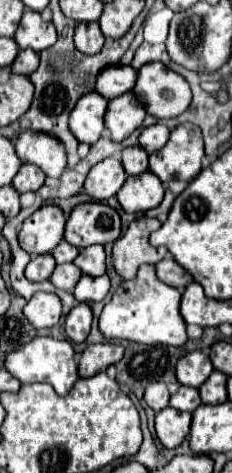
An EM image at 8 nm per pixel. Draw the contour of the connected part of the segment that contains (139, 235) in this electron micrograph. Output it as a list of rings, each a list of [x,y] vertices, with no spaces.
[[[140,217],[134,219],[128,227],[128,231],[114,243],[112,247],[112,261],[114,269],[122,279],[132,279],[138,271],[140,265],[150,263],[156,265],[158,261],[164,259],[166,247],[152,247],[148,243],[148,237],[152,231],[160,229],[158,219],[150,217]]]

